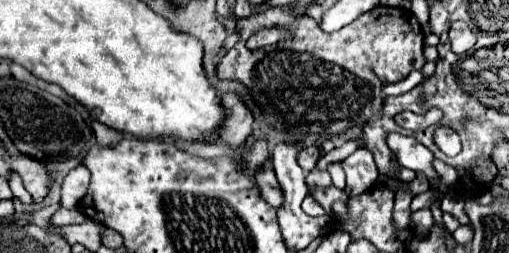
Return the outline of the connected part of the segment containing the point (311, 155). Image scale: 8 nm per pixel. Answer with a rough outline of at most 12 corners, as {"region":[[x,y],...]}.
{"region":[[306,146],[298,154],[304,172],[316,166],[320,152]]}

